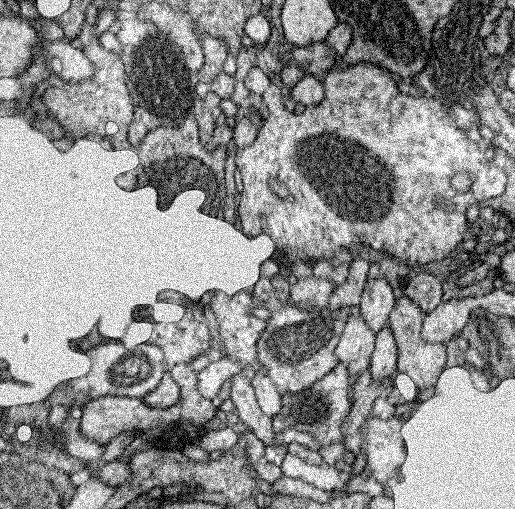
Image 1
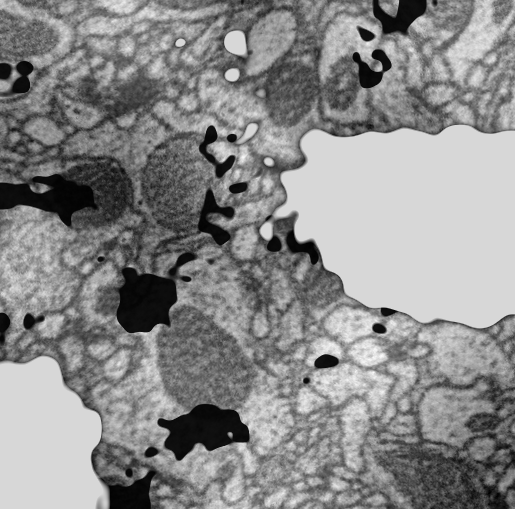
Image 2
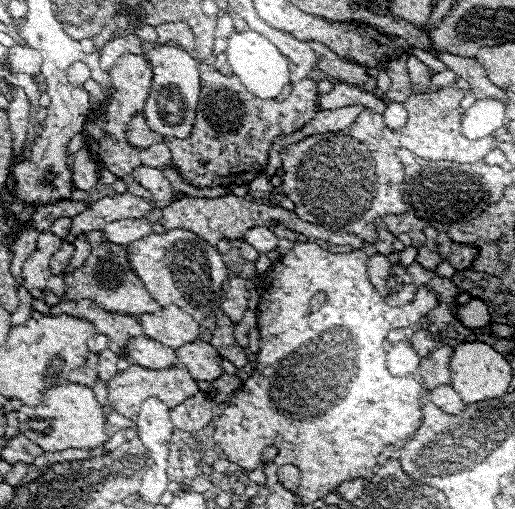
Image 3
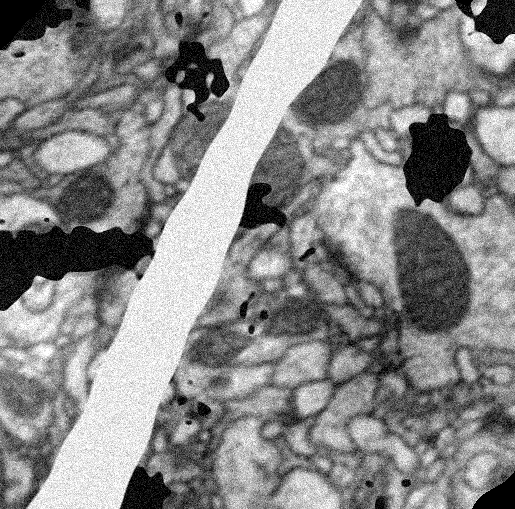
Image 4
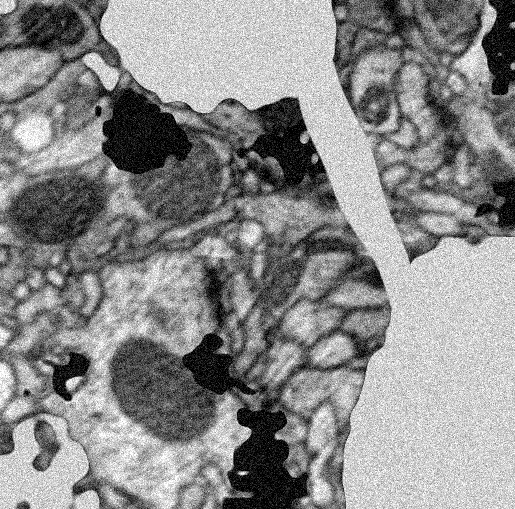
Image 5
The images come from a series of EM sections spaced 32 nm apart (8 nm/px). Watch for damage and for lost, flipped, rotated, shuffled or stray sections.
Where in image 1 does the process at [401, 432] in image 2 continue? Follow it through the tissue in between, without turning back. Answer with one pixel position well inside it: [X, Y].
[455, 357]

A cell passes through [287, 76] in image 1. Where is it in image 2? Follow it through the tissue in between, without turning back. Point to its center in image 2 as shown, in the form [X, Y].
[100, 349]

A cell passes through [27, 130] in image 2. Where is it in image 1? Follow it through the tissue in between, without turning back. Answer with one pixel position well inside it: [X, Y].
[71, 64]

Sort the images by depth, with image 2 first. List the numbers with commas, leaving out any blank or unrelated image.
2, 4, 5, 3, 1

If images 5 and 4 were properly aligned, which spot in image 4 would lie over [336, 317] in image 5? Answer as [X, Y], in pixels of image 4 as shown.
[286, 381]

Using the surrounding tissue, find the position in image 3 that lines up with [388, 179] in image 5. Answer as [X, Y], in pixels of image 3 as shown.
[161, 187]

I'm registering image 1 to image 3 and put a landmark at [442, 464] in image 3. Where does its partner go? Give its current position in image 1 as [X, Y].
[405, 31]

